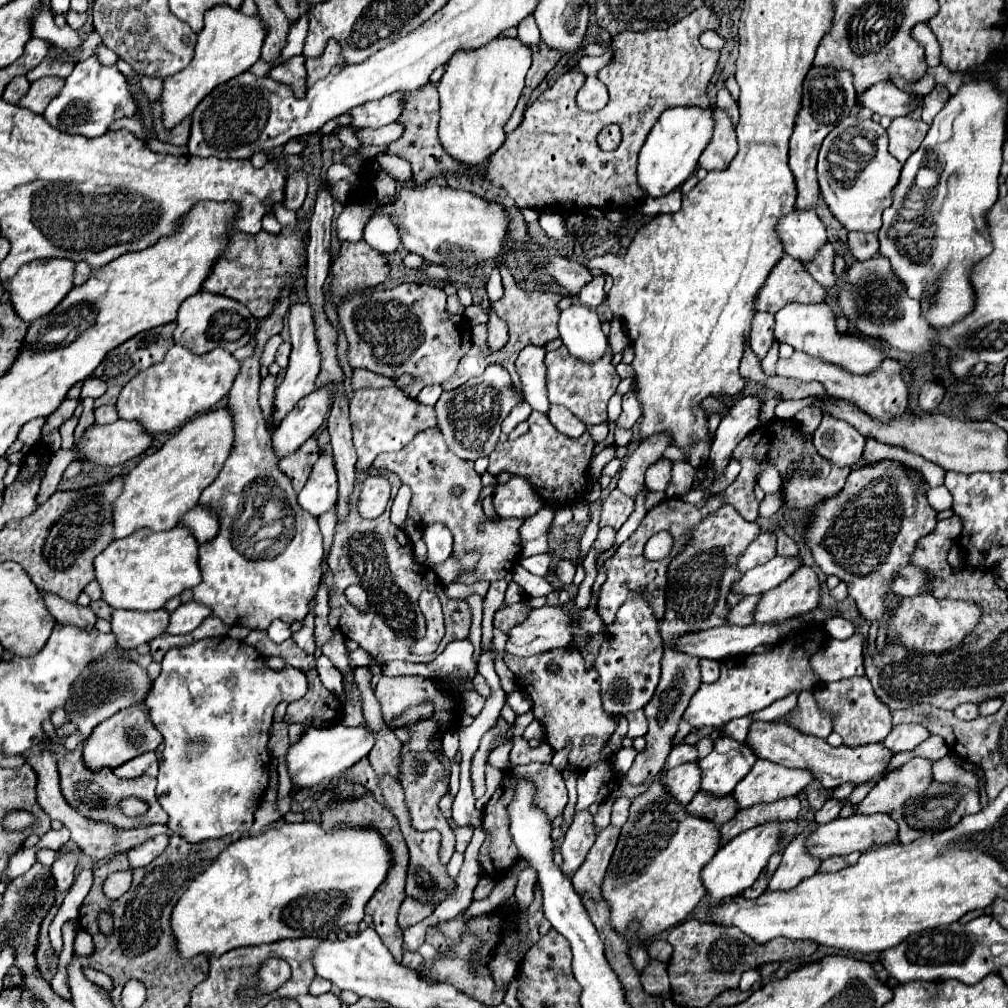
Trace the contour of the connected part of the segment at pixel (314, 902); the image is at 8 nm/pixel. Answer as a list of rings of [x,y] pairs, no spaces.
[[[302,821],[302,823],[284,823],[276,829],[268,829],[260,835],[254,835],[254,837],[242,837],[242,839],[234,841],[228,849],[224,849],[224,853],[220,853],[220,857],[200,877],[196,877],[192,881],[192,885],[188,887],[188,893],[184,893],[184,897],[180,897],[180,901],[176,903],[176,907],[172,911],[172,931],[176,935],[176,945],[180,949],[180,955],[182,957],[194,957],[194,955],[200,955],[200,953],[208,953],[210,957],[218,957],[218,955],[222,955],[230,949],[274,943],[274,941],[282,941],[282,939],[298,939],[298,937],[322,937],[322,939],[326,939],[328,929],[338,931],[338,927],[362,921],[364,907],[370,901],[370,897],[376,893],[376,889],[388,877],[388,873],[392,869],[392,861],[394,861],[392,859],[392,849],[384,841],[382,833],[376,827],[336,825],[332,829],[324,829],[316,821]]]

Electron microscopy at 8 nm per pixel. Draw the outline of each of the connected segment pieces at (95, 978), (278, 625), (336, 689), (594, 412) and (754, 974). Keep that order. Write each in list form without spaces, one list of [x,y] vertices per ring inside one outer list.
[[[89,967],[83,968],[83,971],[86,977],[88,977],[90,981],[92,981],[92,983],[98,984],[99,987],[102,987],[108,993],[112,990],[113,988],[112,979],[105,973],[96,971]]]
[[[272,621],[272,625],[268,627],[268,637],[274,641],[274,643],[282,643],[286,639],[290,639],[292,631],[290,631],[290,625],[286,625],[284,621]]]
[[[322,655],[322,657],[318,659],[318,663],[316,663],[316,669],[318,669],[318,675],[320,675],[320,679],[322,679],[322,685],[324,685],[330,693],[334,693],[338,699],[342,699],[342,697],[344,697],[342,673],[332,665],[332,661],[330,661],[326,655]]]
[[[564,345],[556,351],[547,352],[546,386],[548,387],[549,402],[568,407],[586,425],[606,423],[608,421],[606,403],[616,393],[616,387],[620,383],[620,377],[610,361],[612,361],[610,349],[608,349],[606,357],[602,357],[596,363],[584,363],[584,361],[572,357]]]
[[[757,970],[745,971],[740,979],[738,989],[741,991],[749,990],[754,983],[761,982],[761,976]]]

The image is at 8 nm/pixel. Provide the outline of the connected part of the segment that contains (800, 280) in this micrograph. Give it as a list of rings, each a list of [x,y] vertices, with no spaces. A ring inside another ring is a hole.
[[[784,255],[776,269],[772,269],[764,289],[760,289],[756,305],[760,311],[776,313],[792,301],[824,303],[828,297],[826,293],[828,289],[818,285],[800,261]]]

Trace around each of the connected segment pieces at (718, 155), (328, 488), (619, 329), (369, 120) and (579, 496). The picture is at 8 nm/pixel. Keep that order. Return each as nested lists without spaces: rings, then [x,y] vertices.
[[[716,107],[714,117],[716,117],[714,137],[700,157],[700,167],[710,169],[710,171],[724,171],[728,169],[728,165],[732,163],[732,157],[736,157],[736,151],[738,151],[736,131],[726,111]]]
[[[322,455],[312,467],[312,473],[304,489],[298,493],[298,503],[314,517],[320,517],[322,513],[332,509],[336,497],[338,497],[338,485],[336,485],[334,461],[332,455]]]
[[[613,317],[610,321],[610,325],[609,344],[613,350],[613,354],[621,353],[630,343],[628,332],[622,321],[617,317]]]
[[[398,93],[376,99],[376,101],[368,101],[364,105],[354,107],[352,111],[348,111],[348,115],[352,117],[350,127],[354,127],[354,129],[384,127],[388,123],[394,123],[398,119],[400,111],[402,111],[402,103],[400,103]]]
[[[532,411],[532,415],[528,417],[528,425],[530,429],[522,437],[496,445],[496,449],[490,455],[488,473],[498,477],[500,473],[508,471],[512,477],[526,479],[536,491],[536,495],[552,509],[564,509],[564,507],[574,507],[578,503],[586,503],[588,485],[592,479],[588,467],[594,455],[596,441],[590,437],[590,433],[584,433],[578,439],[562,435],[550,423],[550,419],[538,411]]]

